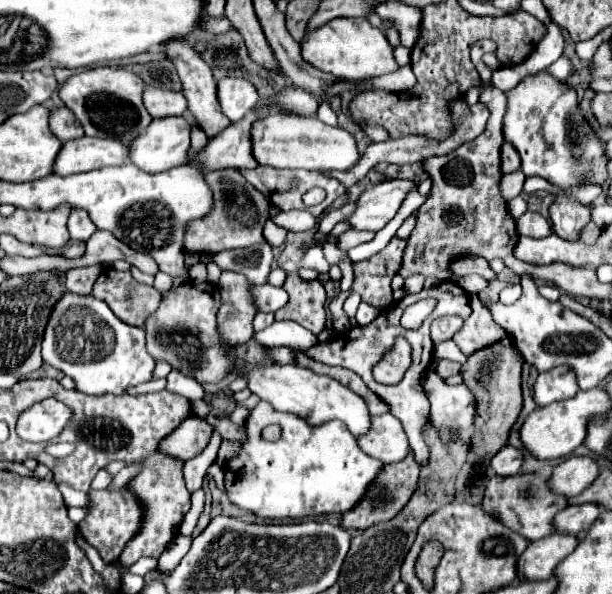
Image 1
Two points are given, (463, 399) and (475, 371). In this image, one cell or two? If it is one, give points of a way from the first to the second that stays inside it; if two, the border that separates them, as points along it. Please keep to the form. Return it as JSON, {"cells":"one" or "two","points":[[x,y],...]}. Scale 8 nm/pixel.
{"cells":"two","points":[[463,382],[470,388],[470,391],[472,391],[477,401],[477,411],[474,421],[475,431],[473,432],[470,439]]}

